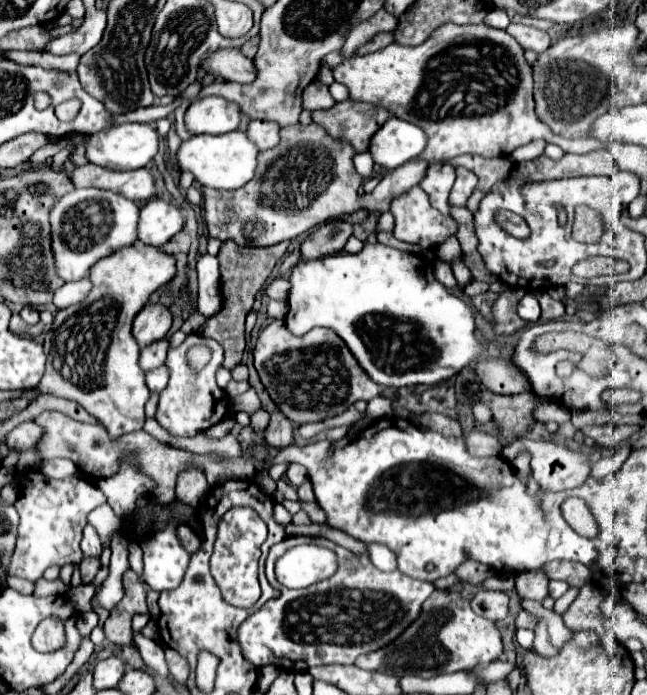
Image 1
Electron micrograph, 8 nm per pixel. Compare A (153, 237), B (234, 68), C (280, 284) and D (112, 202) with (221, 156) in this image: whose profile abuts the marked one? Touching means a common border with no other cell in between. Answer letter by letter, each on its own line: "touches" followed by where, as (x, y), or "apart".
A: apart
B: apart
C: apart
D: apart

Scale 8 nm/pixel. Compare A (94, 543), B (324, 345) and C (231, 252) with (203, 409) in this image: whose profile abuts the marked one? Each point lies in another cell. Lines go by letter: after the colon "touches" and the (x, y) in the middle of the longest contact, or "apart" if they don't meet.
A: apart
B: apart
C: touches (218, 345)

